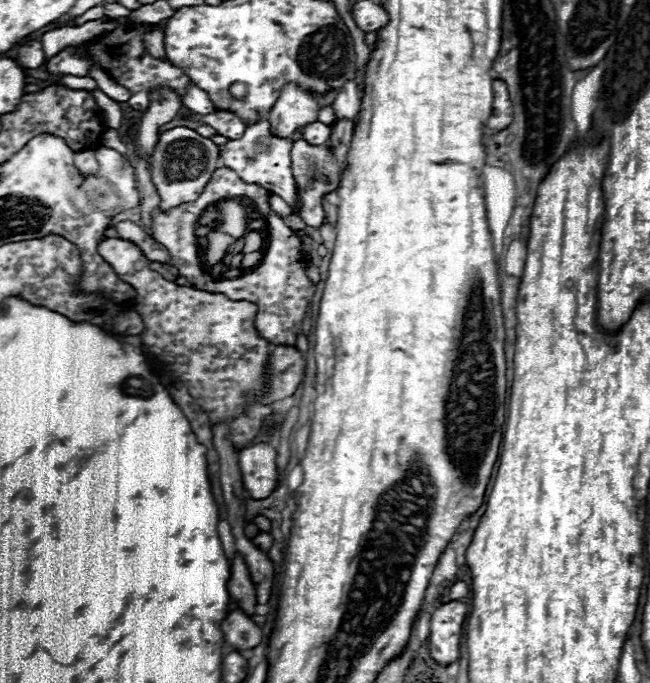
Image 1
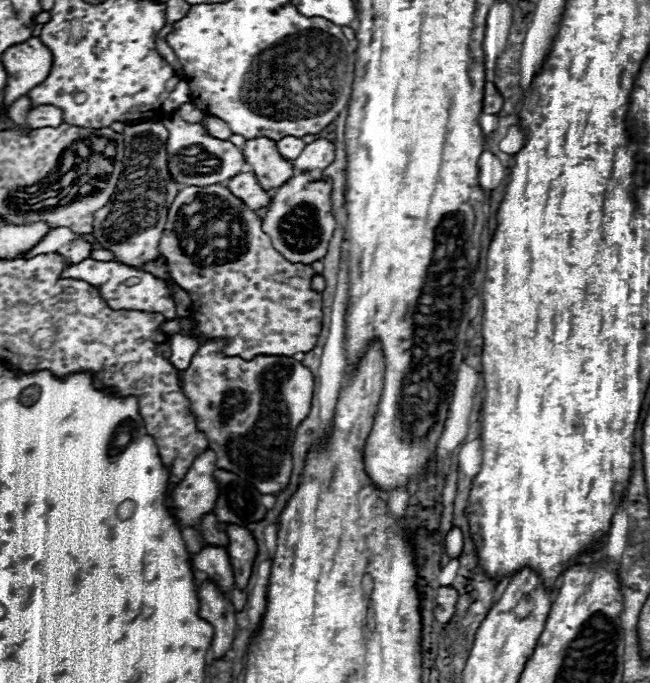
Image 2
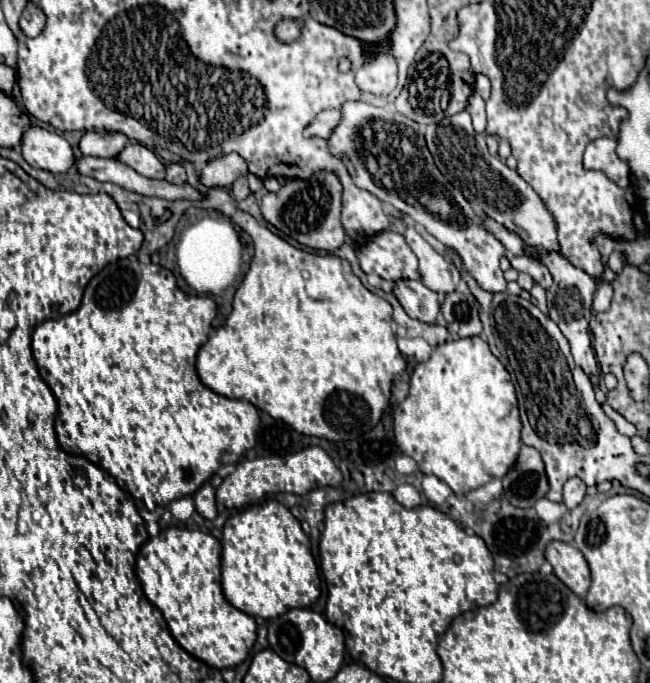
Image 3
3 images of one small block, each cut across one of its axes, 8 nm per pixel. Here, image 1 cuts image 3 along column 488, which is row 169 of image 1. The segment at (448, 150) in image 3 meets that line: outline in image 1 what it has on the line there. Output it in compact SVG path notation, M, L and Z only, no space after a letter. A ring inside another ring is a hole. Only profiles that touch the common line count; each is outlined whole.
M178 126L174 130L162 132L158 146L154 150L154 170L152 170L152 180L160 192L160 210L170 210L178 204L186 204L196 200L206 184L210 182L212 174L218 168L218 158L220 158L220 146L214 144L210 138L200 136L196 130L192 128L184 128Z

